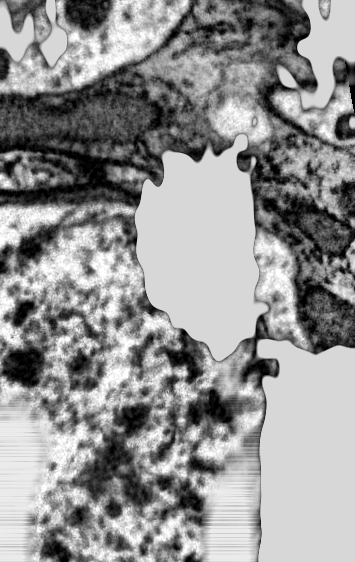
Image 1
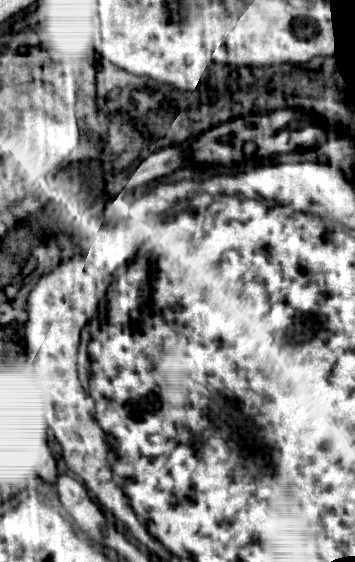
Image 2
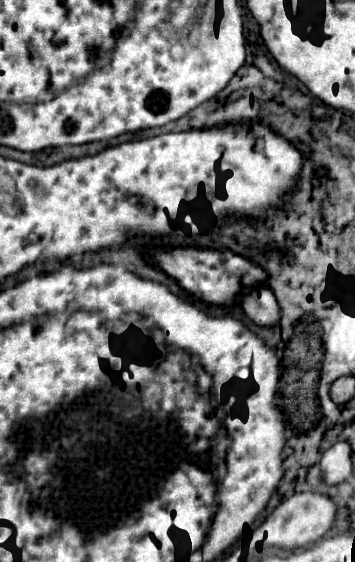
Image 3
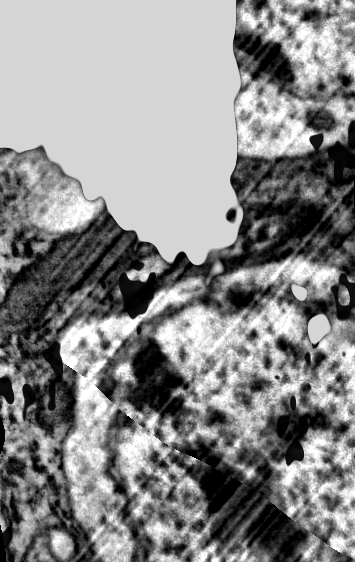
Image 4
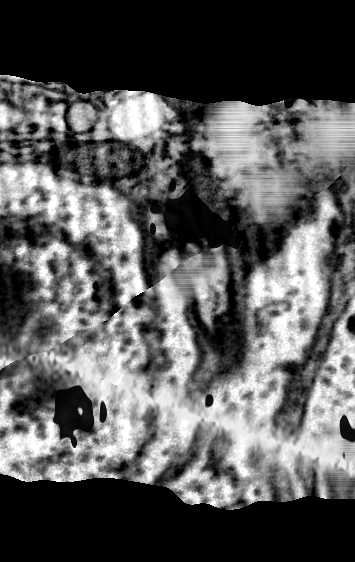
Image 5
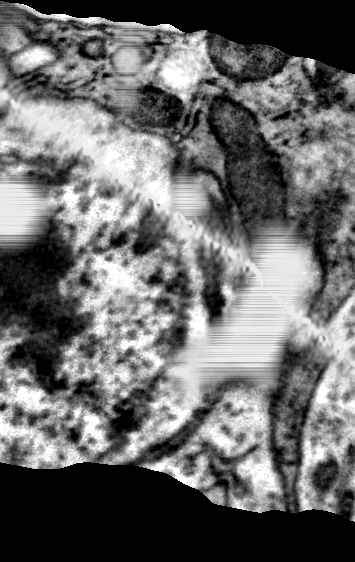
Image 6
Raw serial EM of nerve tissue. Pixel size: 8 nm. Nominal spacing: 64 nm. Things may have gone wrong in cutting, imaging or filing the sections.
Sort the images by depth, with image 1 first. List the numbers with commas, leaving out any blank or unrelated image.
1, 2, 4, 6, 5, 3

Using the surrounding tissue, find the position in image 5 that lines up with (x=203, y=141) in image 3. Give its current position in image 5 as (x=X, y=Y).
(x=327, y=276)

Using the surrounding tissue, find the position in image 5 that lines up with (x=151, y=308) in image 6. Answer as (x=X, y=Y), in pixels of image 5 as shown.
(x=138, y=330)

